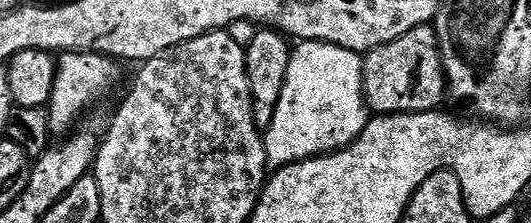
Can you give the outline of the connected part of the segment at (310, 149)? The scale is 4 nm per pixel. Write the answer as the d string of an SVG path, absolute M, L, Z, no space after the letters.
M298 42L289 56L279 105L271 125L263 131L265 162L276 169L352 147L370 118L365 105L362 56L330 43Z

